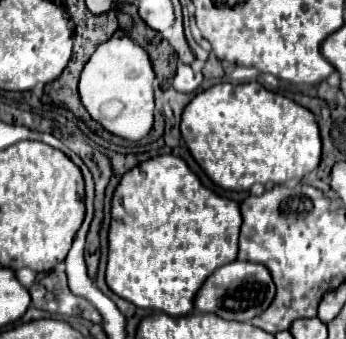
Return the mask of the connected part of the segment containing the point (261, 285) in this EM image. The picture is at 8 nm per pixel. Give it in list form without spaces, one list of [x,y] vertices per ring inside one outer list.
[[[232,261],[214,271],[206,279],[202,289],[198,291],[194,305],[200,313],[214,313],[222,319],[232,321],[250,321],[252,317],[262,313],[272,303],[272,299],[274,299],[274,281],[264,265],[250,261]]]

